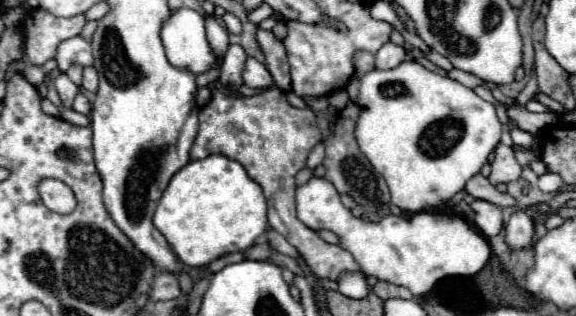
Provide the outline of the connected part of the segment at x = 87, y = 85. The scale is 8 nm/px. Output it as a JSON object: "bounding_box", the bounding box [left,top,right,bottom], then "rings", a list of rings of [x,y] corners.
{"bounding_box":[81,68,97,92],"rings":[[[85,68],[81,88],[87,92],[97,92],[97,70],[95,68]]]}

